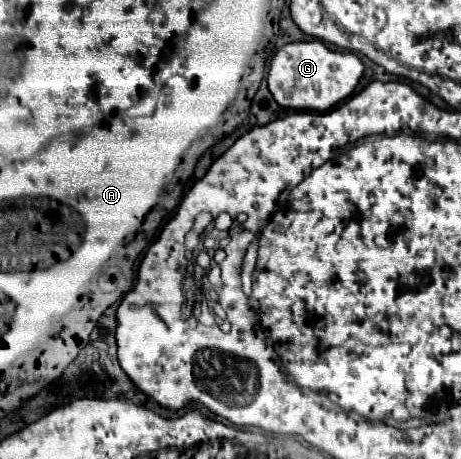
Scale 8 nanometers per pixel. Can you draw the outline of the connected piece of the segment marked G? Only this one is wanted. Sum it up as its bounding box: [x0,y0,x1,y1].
[267,39,363,111]

